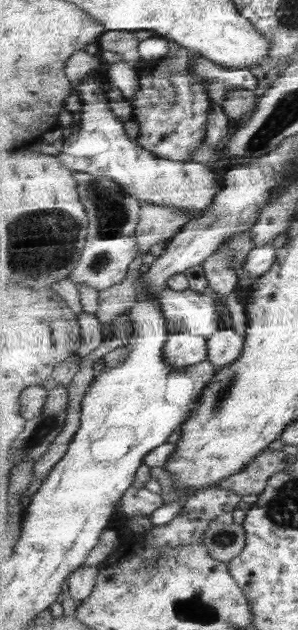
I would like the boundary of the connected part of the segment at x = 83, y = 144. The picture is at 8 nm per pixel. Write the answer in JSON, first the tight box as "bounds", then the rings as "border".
{"bounds":[56,72,223,220],"border":[[[102,72],[95,73],[82,78],[75,88],[83,103],[79,127],[60,142],[61,147],[56,154],[64,162],[65,168],[77,173],[88,173],[94,178],[106,177],[113,180],[138,201],[151,201],[189,211],[192,214],[190,220],[204,215],[217,191],[220,191],[223,177],[200,162],[157,157],[155,152],[149,152],[137,140],[131,140],[125,132],[125,121],[111,110],[111,101],[106,92],[108,84]]]}

